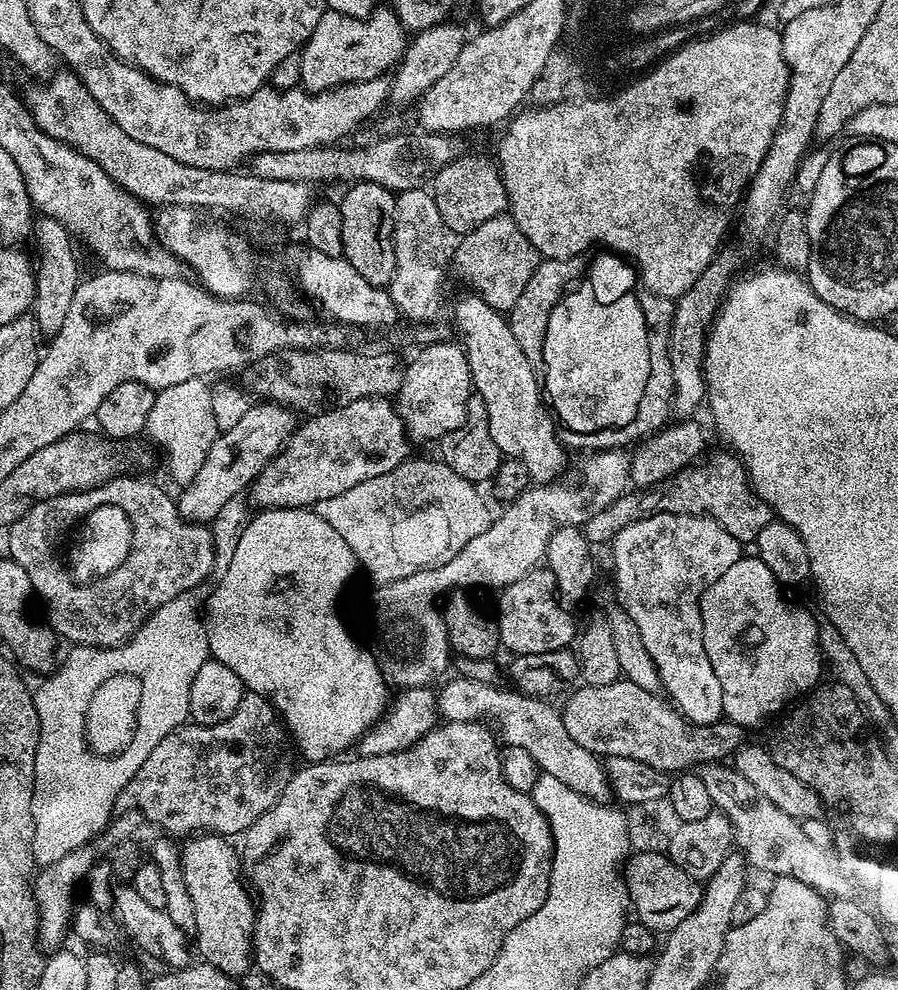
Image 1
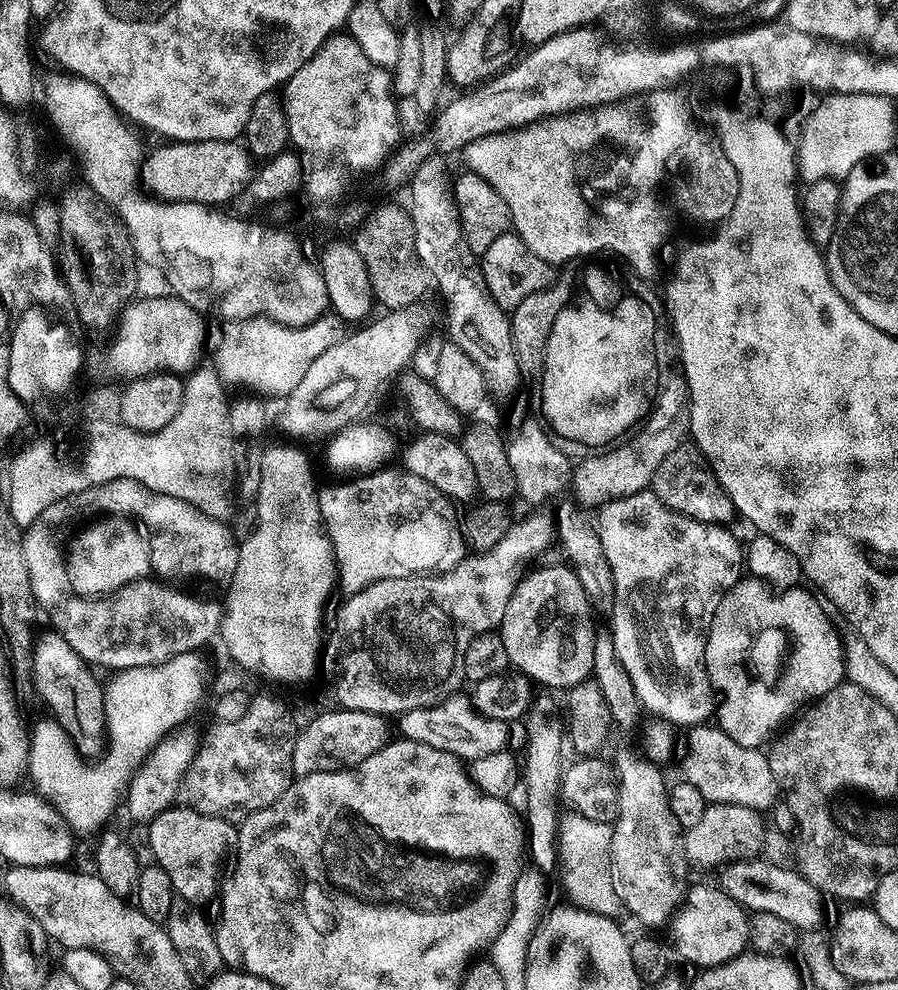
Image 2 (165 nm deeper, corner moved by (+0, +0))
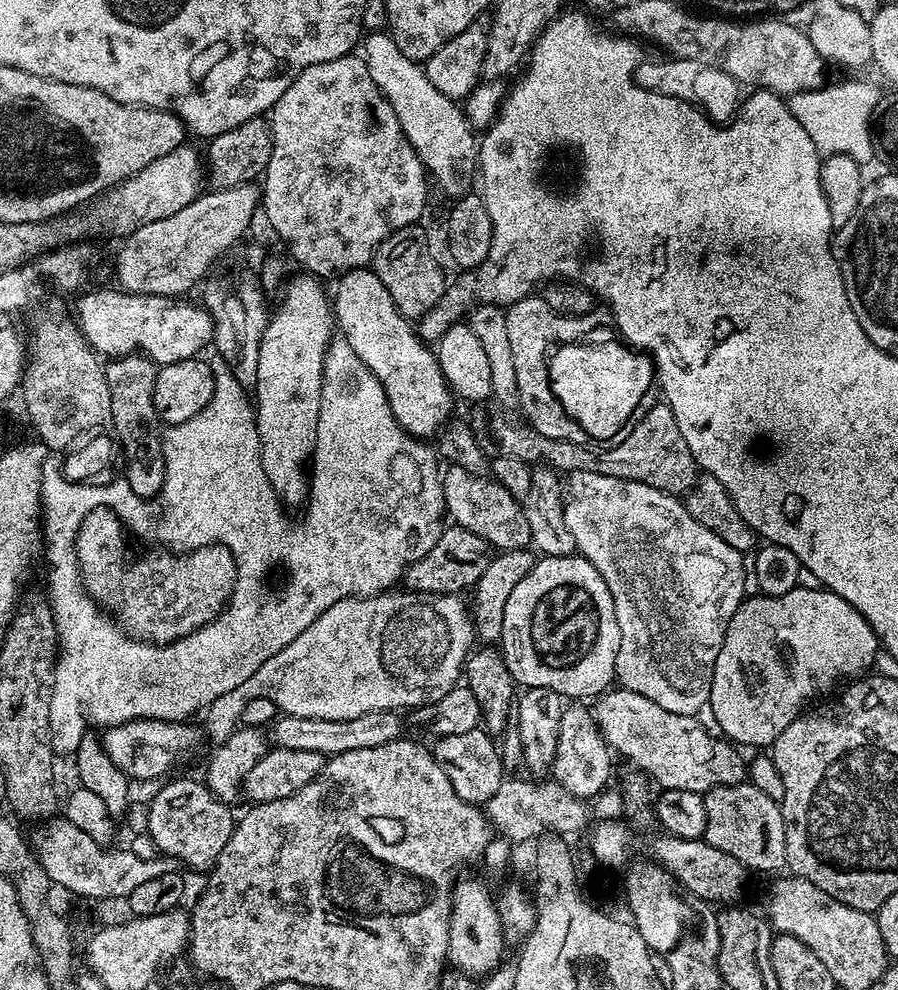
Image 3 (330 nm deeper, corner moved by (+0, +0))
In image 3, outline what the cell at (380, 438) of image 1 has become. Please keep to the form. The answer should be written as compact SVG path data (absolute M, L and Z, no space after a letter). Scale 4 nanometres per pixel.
M457 462L448 467L442 472L442 483L444 506L453 525L472 531L489 545L493 544L496 550L510 552L531 545L530 527L521 508L521 501L515 500L502 485L483 475L471 473Z

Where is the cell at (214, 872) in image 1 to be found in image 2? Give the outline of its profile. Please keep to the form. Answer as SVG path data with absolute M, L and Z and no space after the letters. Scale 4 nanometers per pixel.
M173 806L158 814L148 824L149 848L156 864L166 874L174 886L177 897L187 900L189 905L204 906L208 899L217 895L222 884L220 871L224 868L224 859L236 847L237 825L221 817L208 816L191 806Z

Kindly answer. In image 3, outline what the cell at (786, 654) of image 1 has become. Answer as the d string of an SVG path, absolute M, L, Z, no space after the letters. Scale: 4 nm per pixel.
M797 586L790 590L789 593L782 594L780 597L756 594L753 600L752 597L745 599L744 603L740 605L740 608L734 614L734 618L729 622L728 629L724 635L724 641L718 650L716 665L714 666L712 699L710 701L712 716L716 719L717 726L721 728L719 731L723 733L729 741L735 742L740 746L749 744L752 748L760 748L763 744L764 747L772 745L778 738L778 734L782 734L782 730L786 730L786 726L790 726L790 722L794 722L796 717L805 711L806 706L813 703L811 700L814 699L815 696L820 696L823 692L830 691L839 680L848 682L853 678L859 677L861 674L867 673L869 669L875 665L878 641L874 630L866 622L866 618L862 618L862 614L858 614L858 610L854 610L854 606L850 606L850 602L838 598L838 594L829 592L820 586L811 587L812 588L803 588L803 586Z

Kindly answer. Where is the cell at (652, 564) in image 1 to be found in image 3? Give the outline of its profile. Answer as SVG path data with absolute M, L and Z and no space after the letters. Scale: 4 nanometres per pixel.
M573 472L566 480L566 495L563 497L564 520L573 535L576 543L575 551L589 560L602 574L610 594L614 598L614 614L618 618L618 634L620 645L618 646L618 658L616 659L616 680L627 691L637 692L650 702L658 702L662 710L670 710L674 714L686 714L696 716L699 708L709 703L712 699L712 679L714 678L714 666L718 658L718 650L724 641L724 635L728 624L734 618L734 614L744 603L744 560L745 557L734 546L726 546L718 534L706 530L706 526L699 524L683 503L680 504L671 492L663 492L654 486L646 486L642 482L623 480L622 478L610 478L606 474L594 474L593 472Z

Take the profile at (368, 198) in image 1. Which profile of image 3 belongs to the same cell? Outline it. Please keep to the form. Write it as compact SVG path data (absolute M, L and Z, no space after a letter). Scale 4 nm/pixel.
M420 226L403 228L394 235L388 236L376 247L371 267L376 277L390 290L390 298L394 298L394 306L406 318L419 318L437 304L445 294L446 279L438 261L432 257L428 244L424 241L424 232Z

